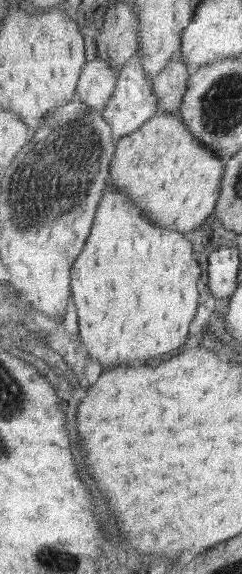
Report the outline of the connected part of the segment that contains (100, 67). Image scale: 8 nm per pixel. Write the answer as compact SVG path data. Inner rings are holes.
M96 56L84 65L77 87L77 97L94 111L103 114L114 95L118 79L119 73L112 69L110 61Z

